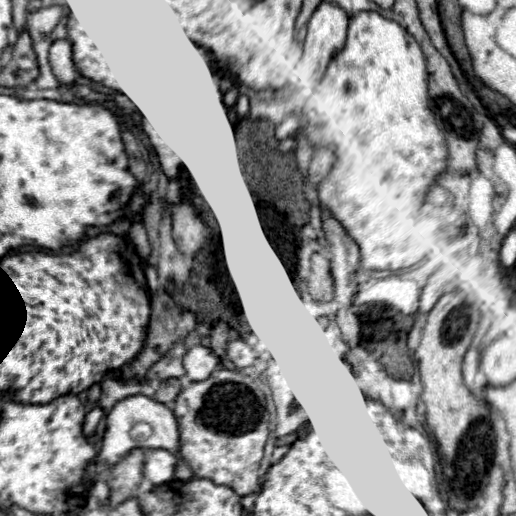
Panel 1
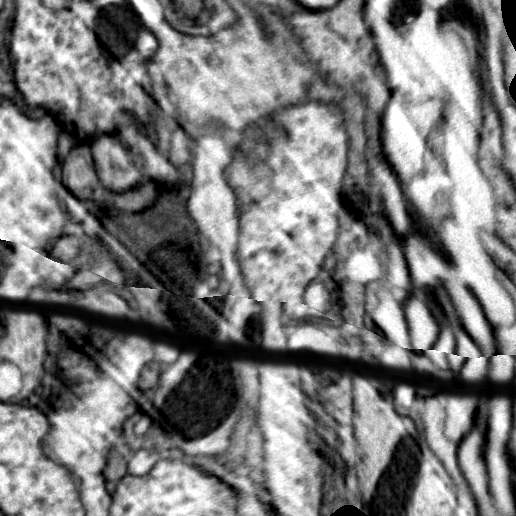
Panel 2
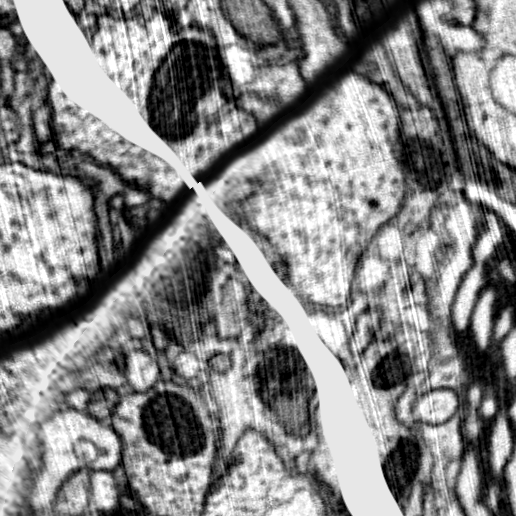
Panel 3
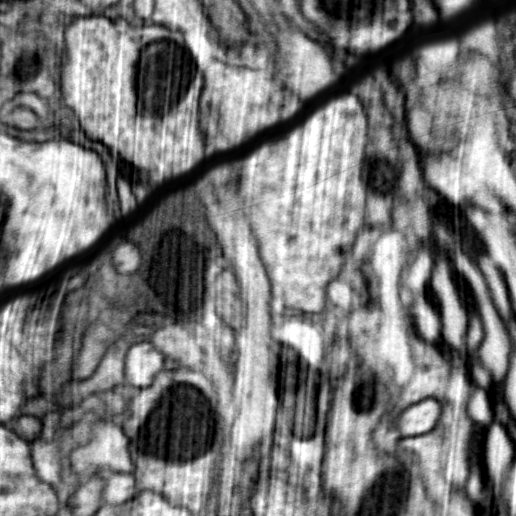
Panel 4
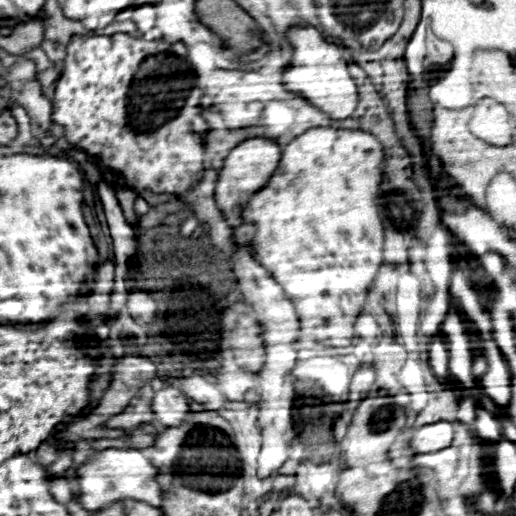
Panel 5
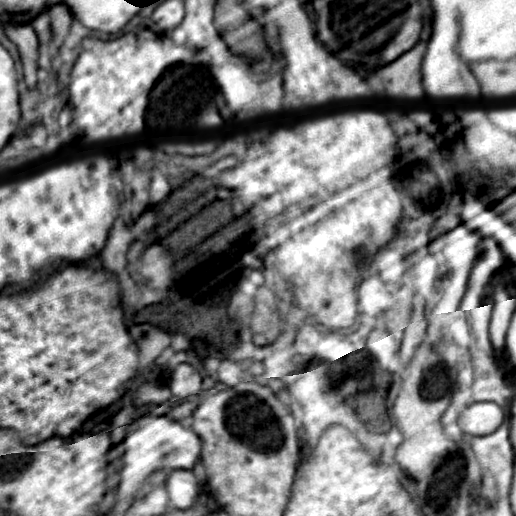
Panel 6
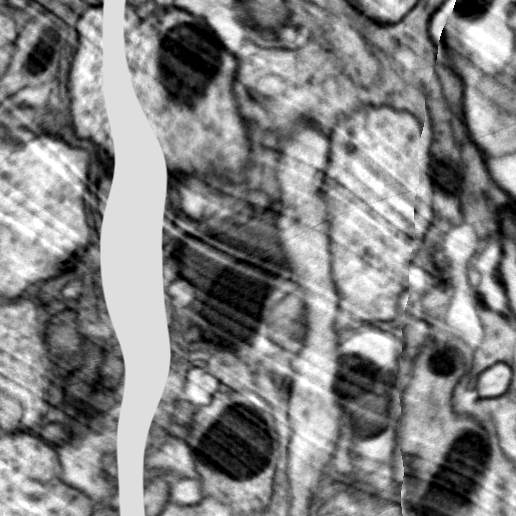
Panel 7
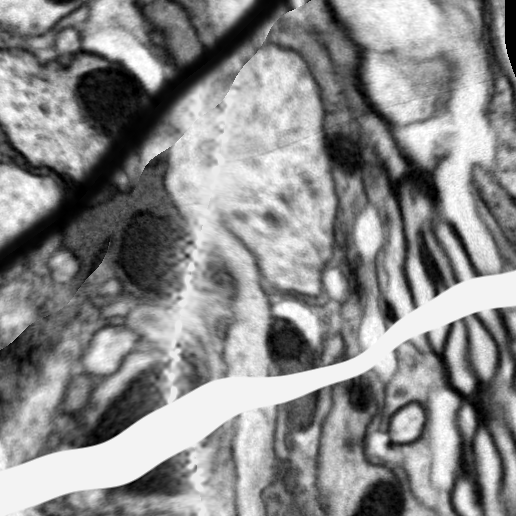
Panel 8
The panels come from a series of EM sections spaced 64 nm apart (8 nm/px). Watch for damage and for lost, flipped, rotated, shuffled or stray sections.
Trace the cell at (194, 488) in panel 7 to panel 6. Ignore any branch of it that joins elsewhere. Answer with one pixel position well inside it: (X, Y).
(182, 487)

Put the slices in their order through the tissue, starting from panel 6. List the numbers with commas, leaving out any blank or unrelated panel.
6, 3, 1, 5, 4, 7, 8, 2

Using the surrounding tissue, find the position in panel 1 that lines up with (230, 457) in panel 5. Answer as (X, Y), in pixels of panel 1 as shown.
(252, 407)

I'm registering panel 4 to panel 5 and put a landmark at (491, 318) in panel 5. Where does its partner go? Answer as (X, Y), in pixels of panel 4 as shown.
(483, 276)

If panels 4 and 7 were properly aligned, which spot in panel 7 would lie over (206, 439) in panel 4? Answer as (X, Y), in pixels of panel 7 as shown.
(264, 456)

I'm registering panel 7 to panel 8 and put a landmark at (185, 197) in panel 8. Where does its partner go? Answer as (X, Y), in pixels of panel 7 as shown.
(295, 229)

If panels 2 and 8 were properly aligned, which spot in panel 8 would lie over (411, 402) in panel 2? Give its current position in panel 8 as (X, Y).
(386, 451)

